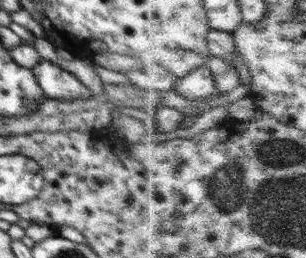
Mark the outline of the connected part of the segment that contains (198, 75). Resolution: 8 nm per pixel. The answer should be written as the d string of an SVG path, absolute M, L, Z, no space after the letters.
M210 64L194 70L189 76L179 80L176 92L191 99L203 100L217 92L217 79Z

